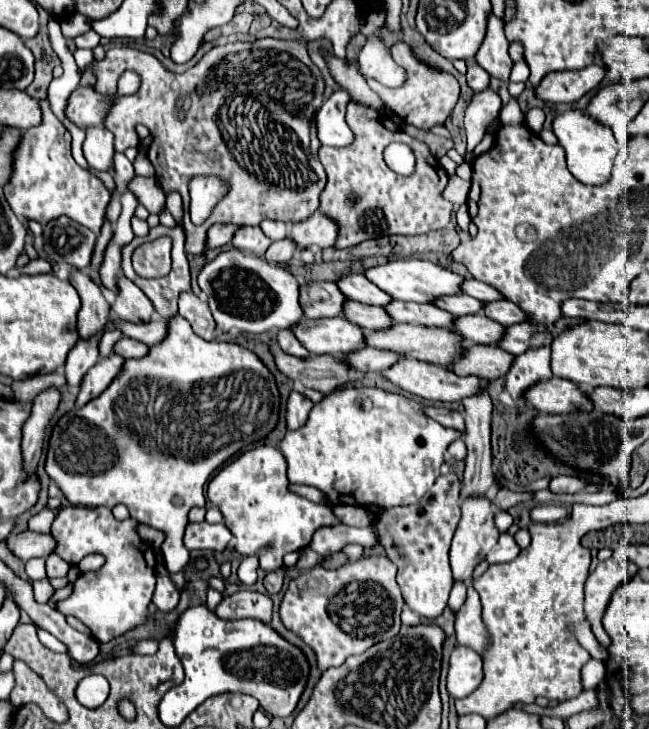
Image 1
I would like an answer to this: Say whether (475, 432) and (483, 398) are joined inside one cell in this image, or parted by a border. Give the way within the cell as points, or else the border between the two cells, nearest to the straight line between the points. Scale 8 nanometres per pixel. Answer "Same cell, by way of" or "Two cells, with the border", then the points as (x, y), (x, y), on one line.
Same cell, by way of (476, 420)

